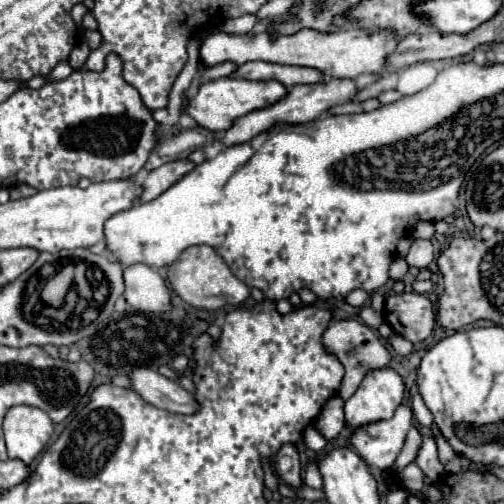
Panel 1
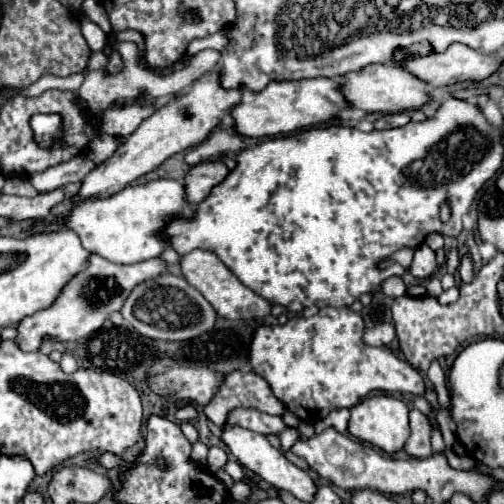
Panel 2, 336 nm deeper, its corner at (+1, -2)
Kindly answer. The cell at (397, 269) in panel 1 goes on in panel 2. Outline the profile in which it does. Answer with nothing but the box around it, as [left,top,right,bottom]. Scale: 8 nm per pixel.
[382,276,408,298]

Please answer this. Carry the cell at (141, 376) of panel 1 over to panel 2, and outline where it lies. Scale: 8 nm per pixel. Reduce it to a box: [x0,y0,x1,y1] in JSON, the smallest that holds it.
[222,424,316,502]

